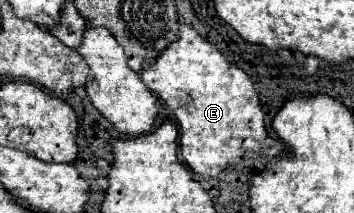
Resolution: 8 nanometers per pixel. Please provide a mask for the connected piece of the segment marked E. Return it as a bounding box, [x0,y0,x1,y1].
[141,20,287,176]

